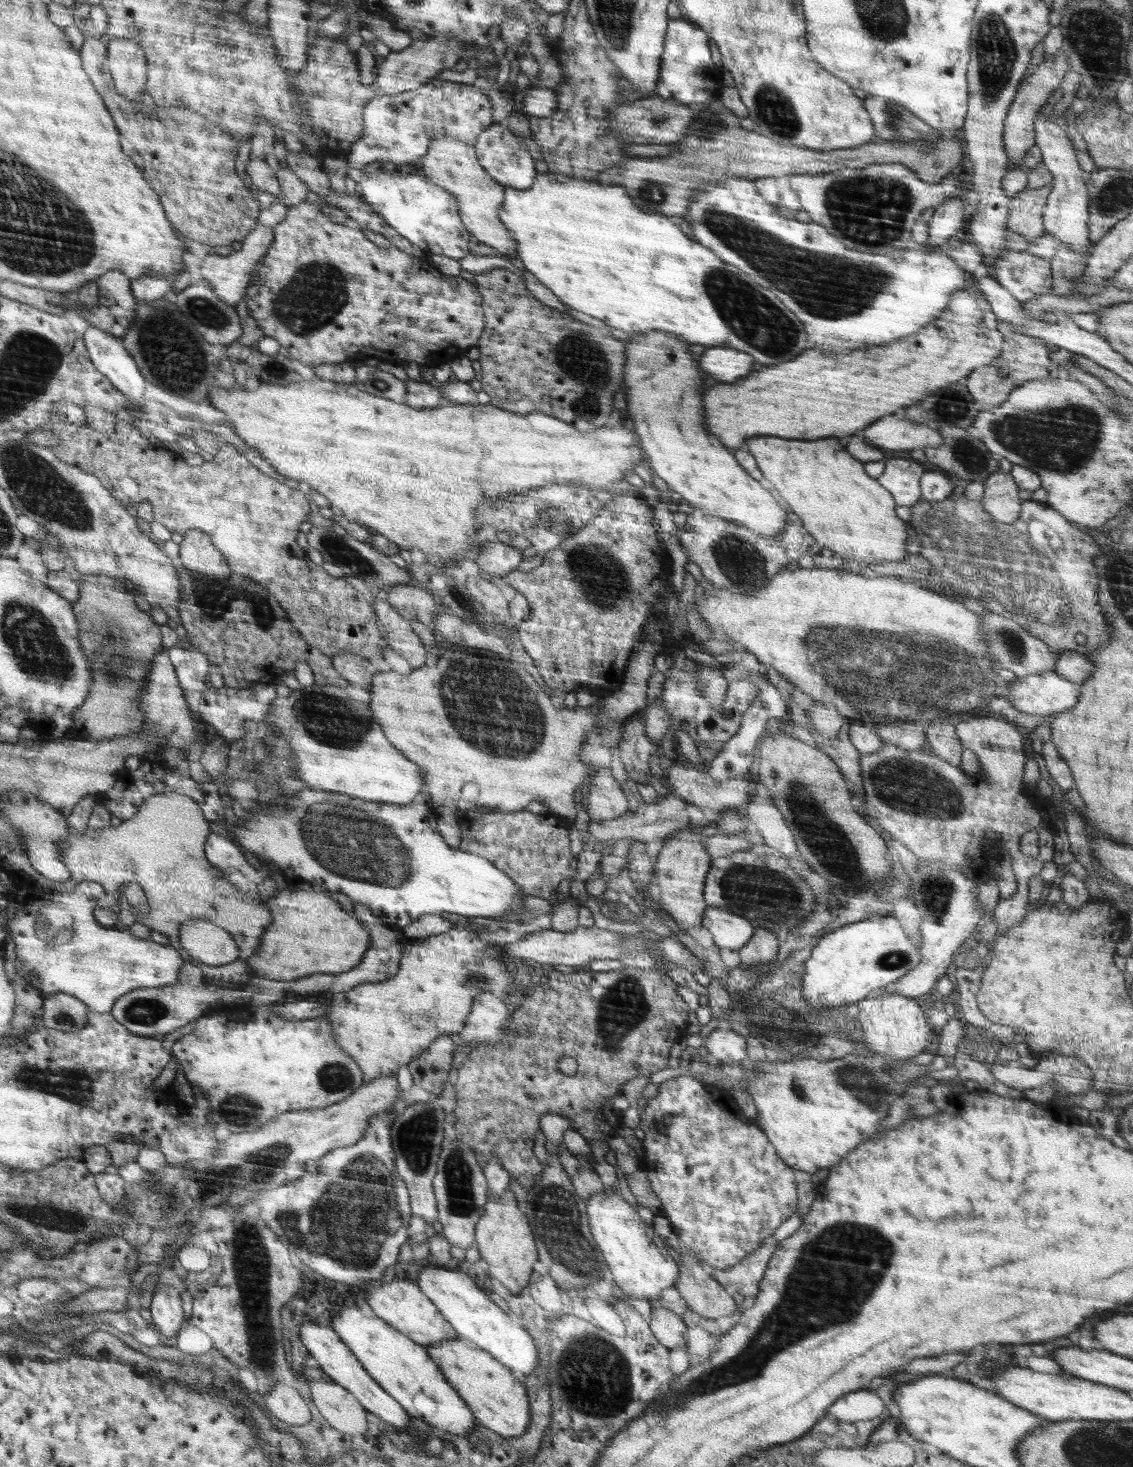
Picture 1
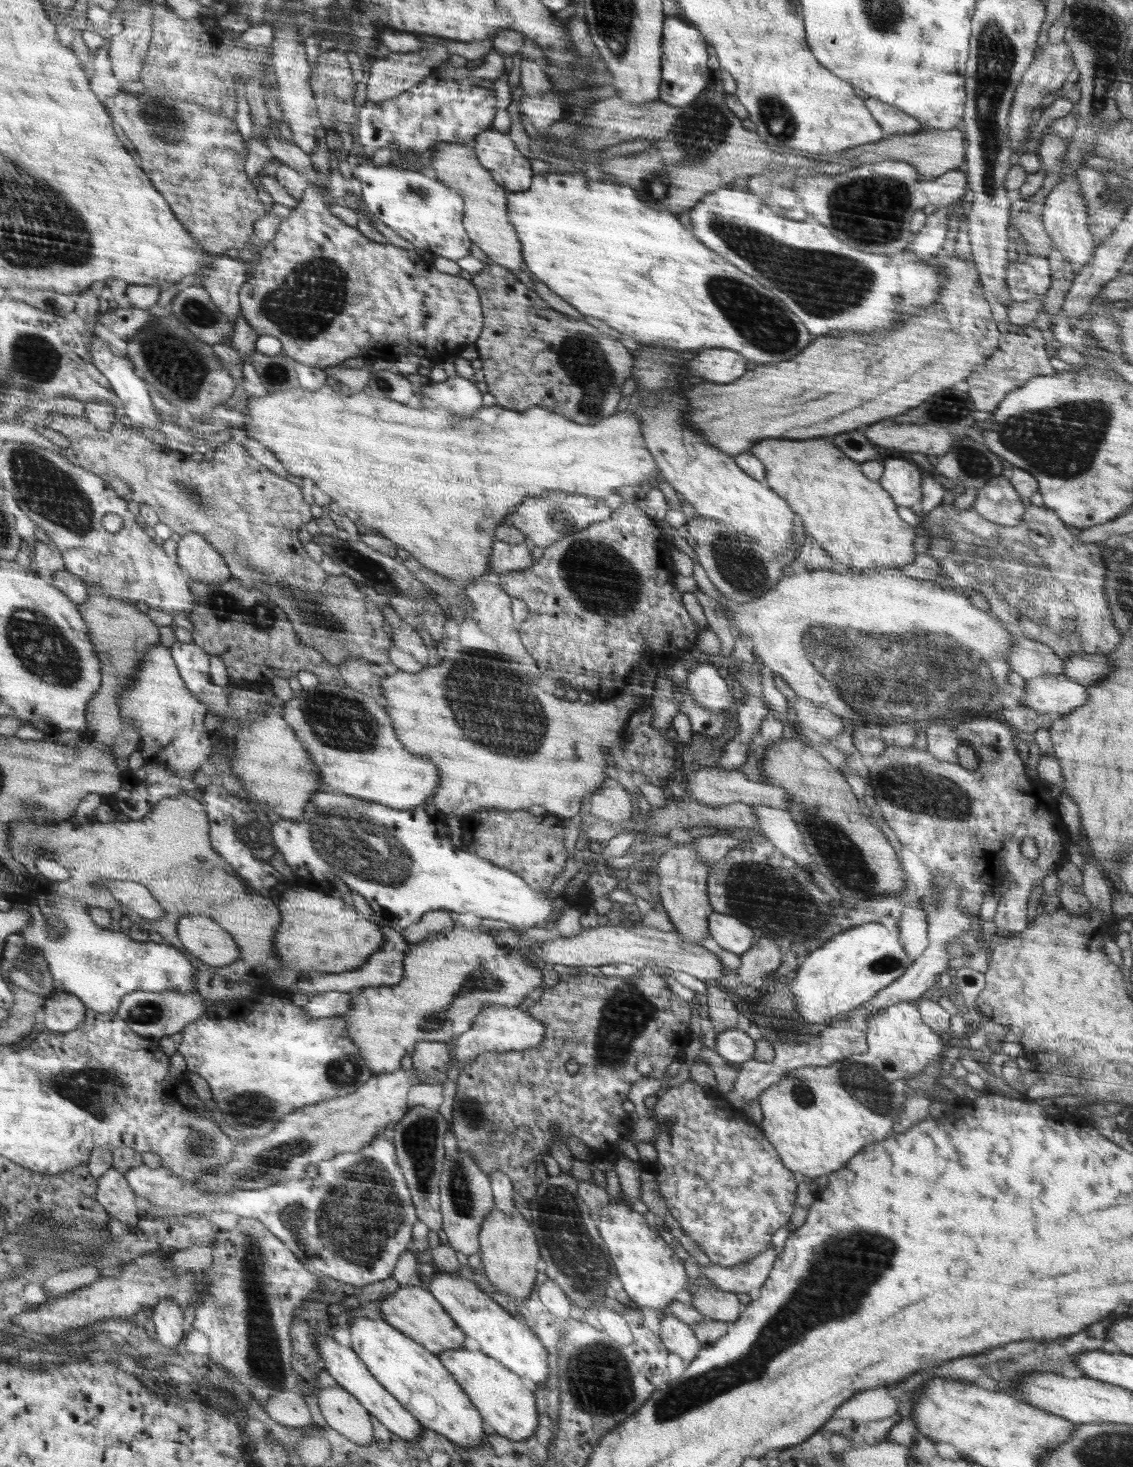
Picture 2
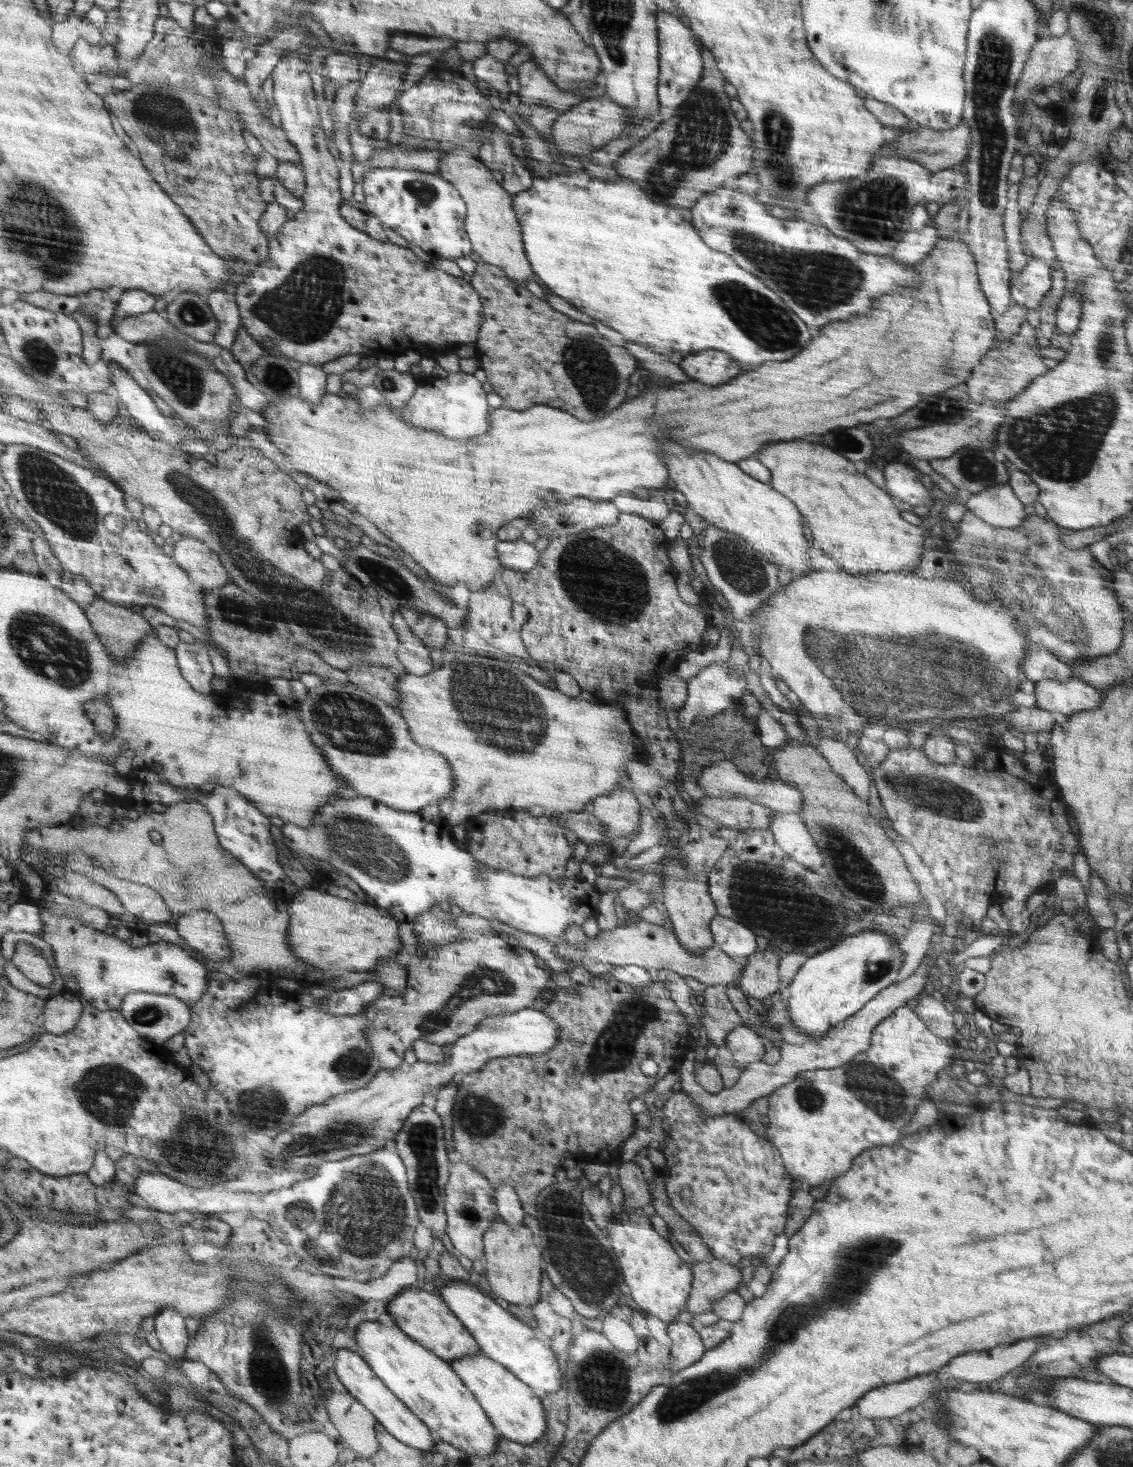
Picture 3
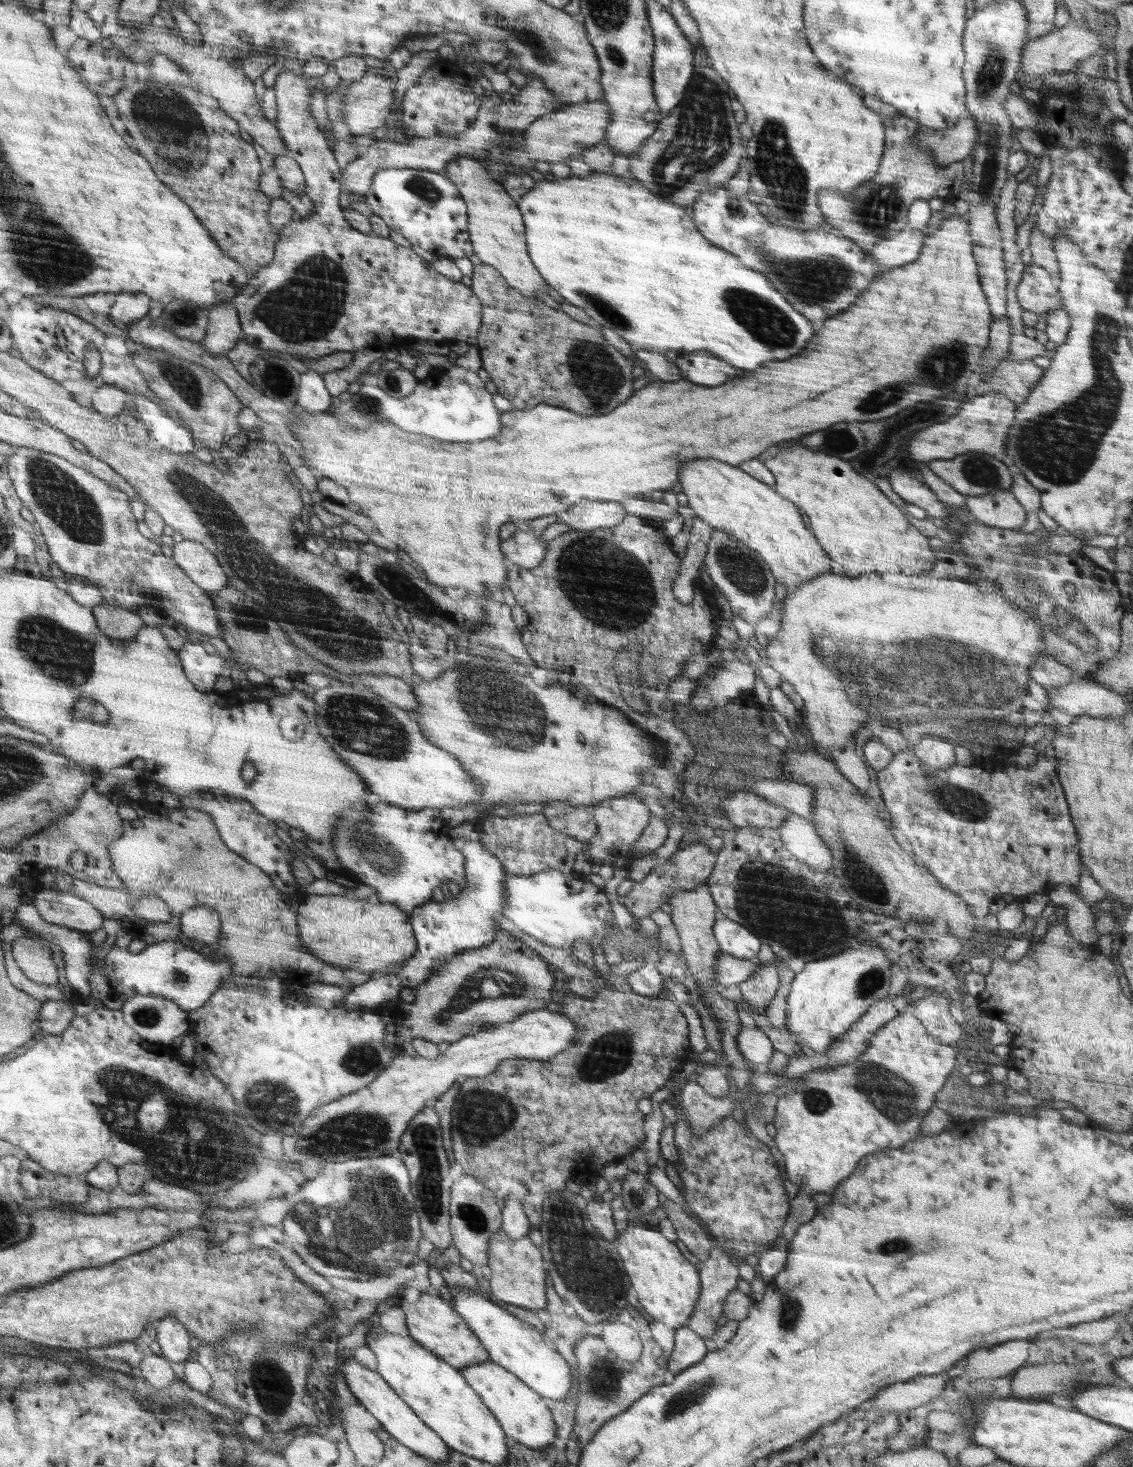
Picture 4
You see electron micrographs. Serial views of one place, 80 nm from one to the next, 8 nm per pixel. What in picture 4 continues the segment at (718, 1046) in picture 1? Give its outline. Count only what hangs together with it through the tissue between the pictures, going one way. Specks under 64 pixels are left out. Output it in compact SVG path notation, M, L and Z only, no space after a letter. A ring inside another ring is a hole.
M742 1028L737 1034L737 1047L745 1060L755 1066L764 1066L776 1052L772 1042L757 1028Z

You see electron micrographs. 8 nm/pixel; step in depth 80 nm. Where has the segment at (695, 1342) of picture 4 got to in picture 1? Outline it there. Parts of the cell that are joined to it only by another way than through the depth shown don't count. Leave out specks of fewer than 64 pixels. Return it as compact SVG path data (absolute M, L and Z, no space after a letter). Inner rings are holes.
M655 1304L650 1313L649 1326L653 1335L664 1346L670 1349L680 1347L685 1349L686 1341L683 1335L686 1325L682 1316Z

